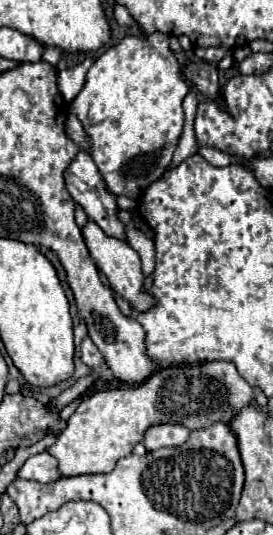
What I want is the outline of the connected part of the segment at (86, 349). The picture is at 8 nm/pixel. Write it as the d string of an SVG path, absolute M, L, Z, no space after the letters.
M89 336L83 338L81 342L81 348L79 348L79 358L89 366L89 368L101 368L101 364L105 362L101 352L97 350L97 346L91 342Z

